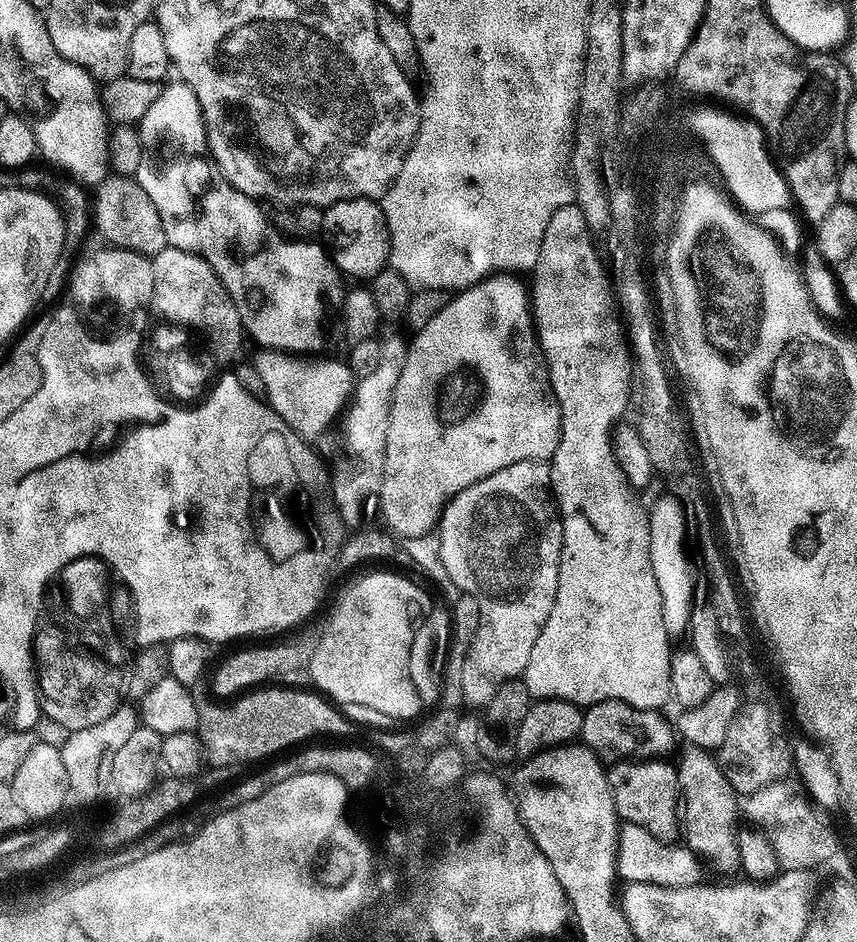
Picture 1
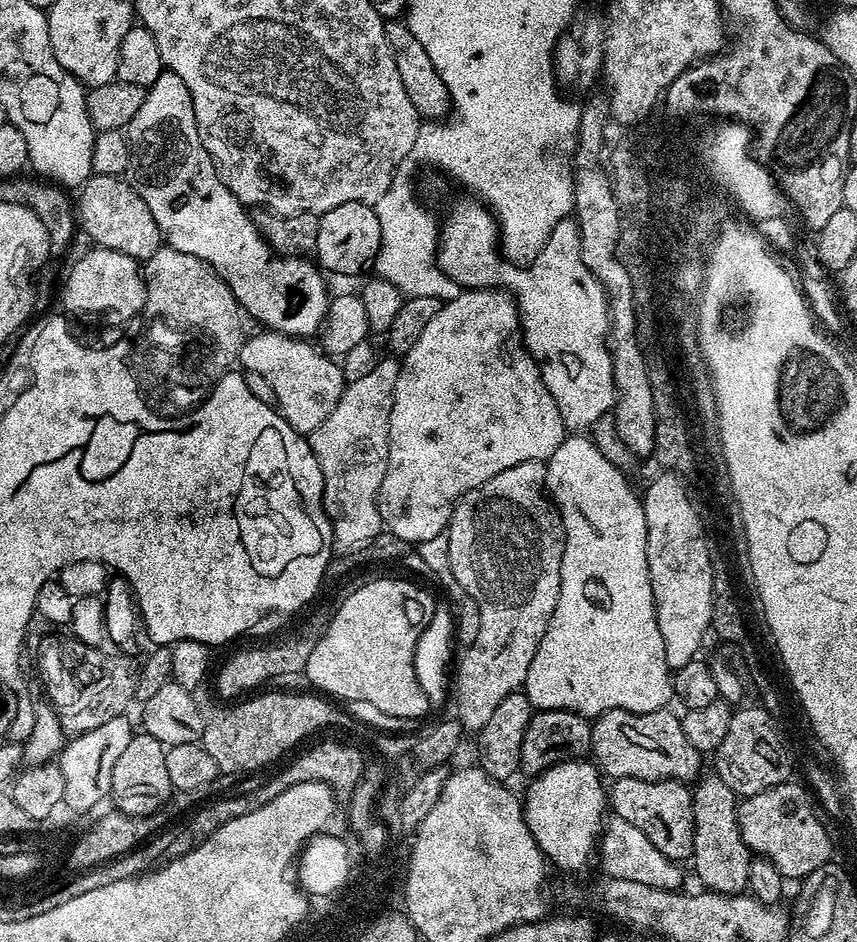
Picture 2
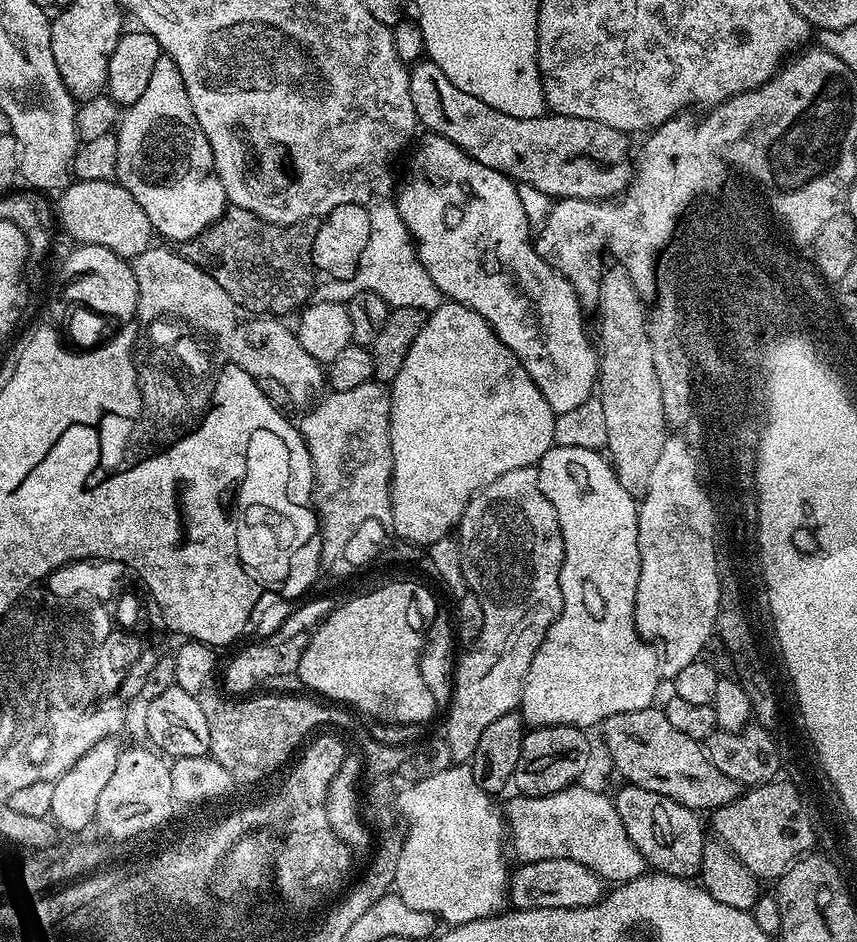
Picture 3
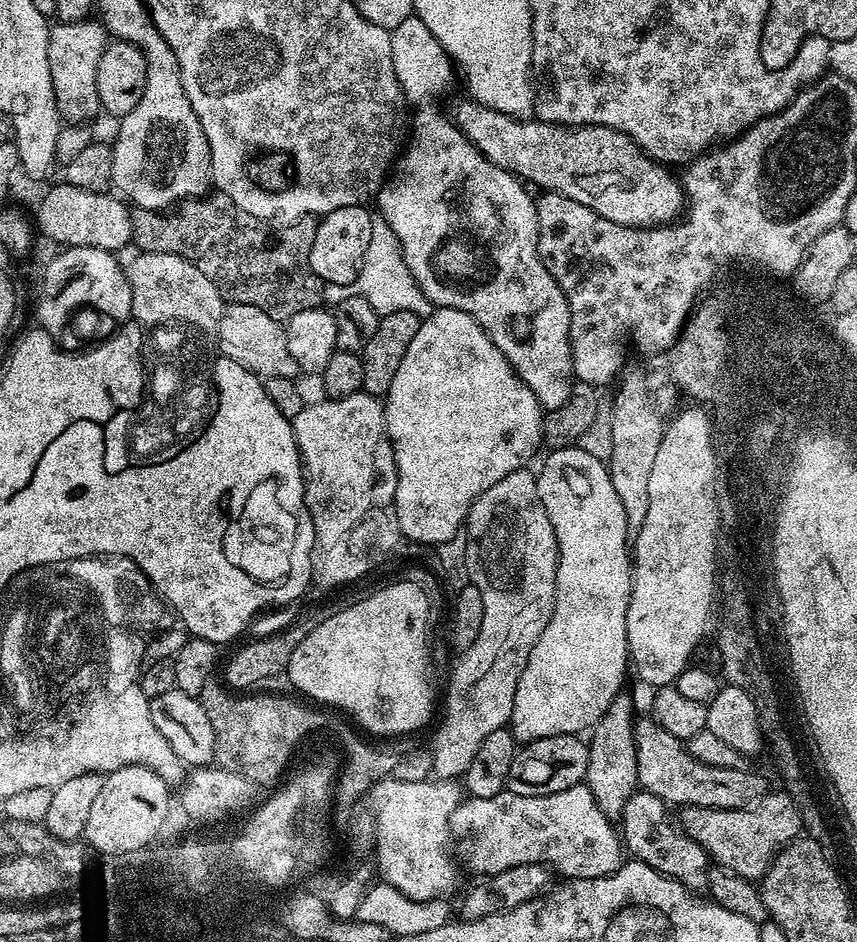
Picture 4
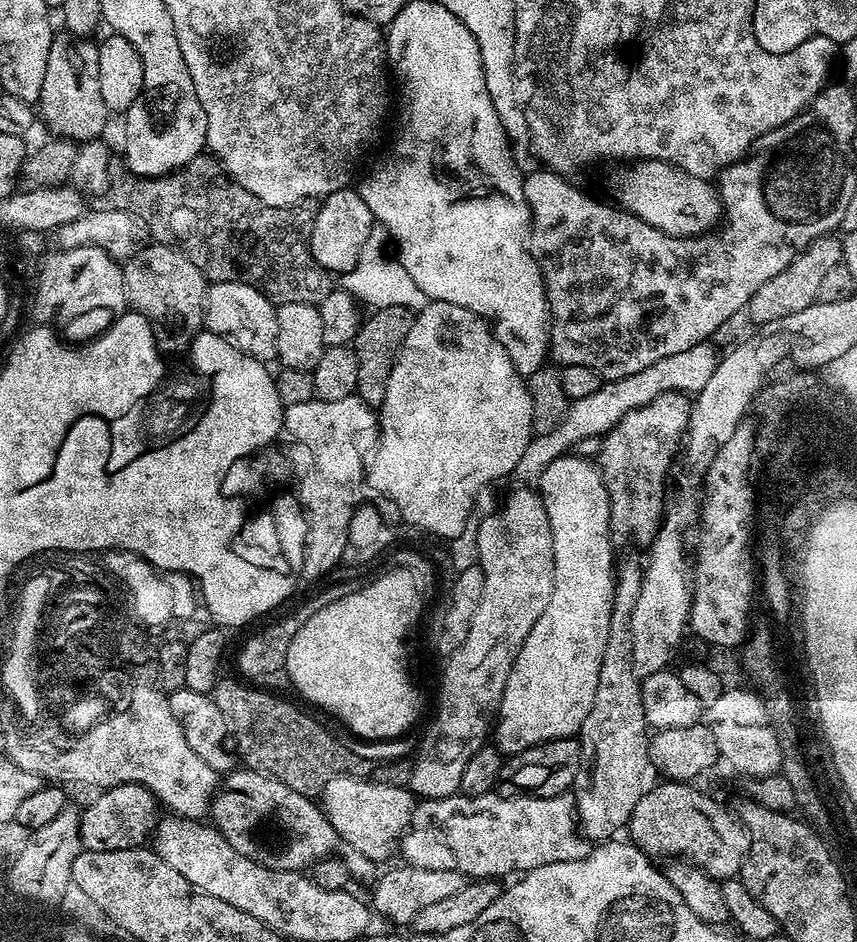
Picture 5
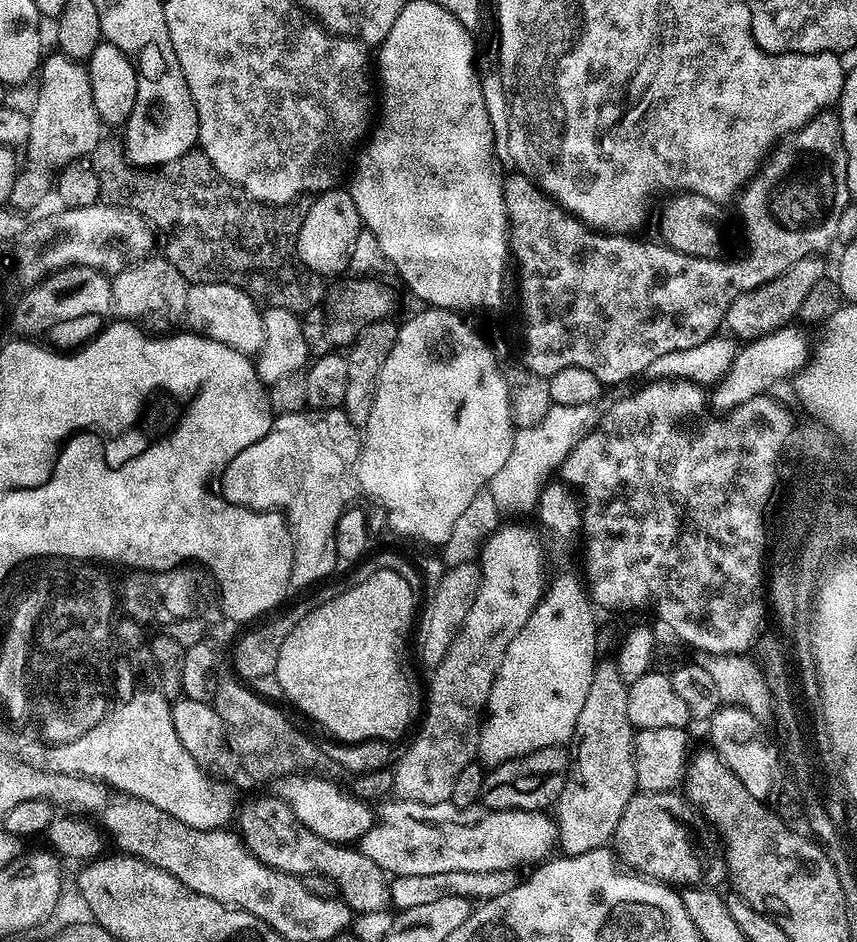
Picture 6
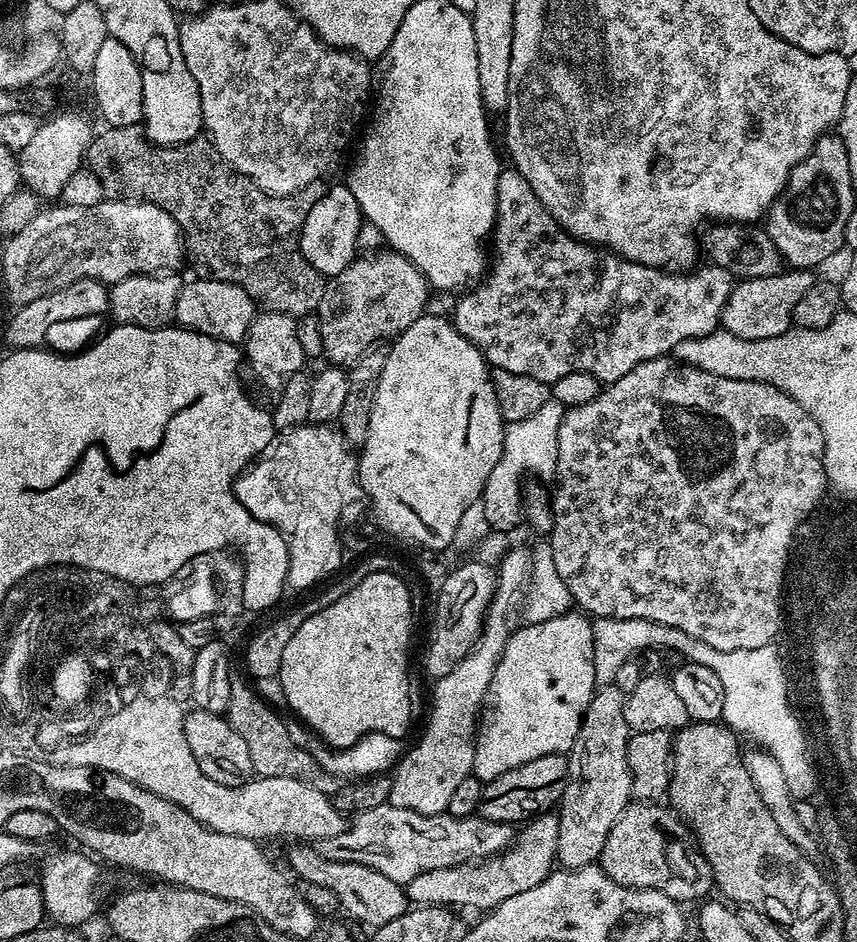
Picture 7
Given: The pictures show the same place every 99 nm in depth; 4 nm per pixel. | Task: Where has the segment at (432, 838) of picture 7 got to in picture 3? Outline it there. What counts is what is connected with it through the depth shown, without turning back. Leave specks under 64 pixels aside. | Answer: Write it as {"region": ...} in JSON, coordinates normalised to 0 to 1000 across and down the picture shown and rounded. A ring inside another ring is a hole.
{"region":[[[669,834],[658,837],[641,845],[599,844],[593,855],[587,855],[586,865],[590,872],[590,883],[595,896],[602,899],[608,914],[641,913],[642,911],[665,911],[679,919],[698,928],[706,936],[727,936],[753,929],[751,908],[735,894],[735,885],[730,885],[730,877],[726,877],[726,868],[721,868],[718,848],[705,841],[694,841],[691,837]]]}

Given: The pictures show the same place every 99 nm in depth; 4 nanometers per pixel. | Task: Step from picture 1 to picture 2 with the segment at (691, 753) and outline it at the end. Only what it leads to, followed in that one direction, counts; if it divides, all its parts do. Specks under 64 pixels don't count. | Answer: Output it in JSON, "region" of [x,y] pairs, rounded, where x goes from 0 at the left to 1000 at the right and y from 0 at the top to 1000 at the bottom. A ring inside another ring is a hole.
{"region":[[[834,822],[818,823],[811,829],[807,842],[807,863],[810,864],[810,898],[805,910],[805,918],[812,925],[820,942],[827,947],[861,951],[873,947],[875,936],[875,919],[880,912],[866,894],[866,885],[861,881],[859,855],[861,846],[842,826]]]}

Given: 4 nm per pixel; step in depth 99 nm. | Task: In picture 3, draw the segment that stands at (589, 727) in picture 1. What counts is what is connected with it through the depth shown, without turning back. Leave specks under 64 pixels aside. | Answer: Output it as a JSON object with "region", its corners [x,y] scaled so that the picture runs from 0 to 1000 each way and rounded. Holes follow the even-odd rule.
{"region":[[[769,751],[716,758],[705,764],[702,776],[715,813],[729,824],[732,831],[749,839],[777,843],[777,847],[786,847],[786,851],[809,860],[834,860],[866,844],[866,833],[828,809],[820,789],[790,775]]]}

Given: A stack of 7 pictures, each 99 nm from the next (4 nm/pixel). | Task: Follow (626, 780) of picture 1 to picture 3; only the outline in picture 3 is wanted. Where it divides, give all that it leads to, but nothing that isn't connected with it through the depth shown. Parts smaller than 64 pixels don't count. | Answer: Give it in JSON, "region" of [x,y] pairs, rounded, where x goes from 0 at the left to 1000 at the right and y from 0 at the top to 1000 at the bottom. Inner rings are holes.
{"region":[[[734,831],[727,835],[716,845],[721,868],[726,868],[726,877],[730,877],[735,894],[740,894],[742,901],[751,908],[753,918],[792,934],[811,931],[819,919],[824,895],[821,879],[812,867],[816,865],[809,859],[786,851],[786,847],[777,847],[777,843],[763,843],[763,839],[749,839]]]}

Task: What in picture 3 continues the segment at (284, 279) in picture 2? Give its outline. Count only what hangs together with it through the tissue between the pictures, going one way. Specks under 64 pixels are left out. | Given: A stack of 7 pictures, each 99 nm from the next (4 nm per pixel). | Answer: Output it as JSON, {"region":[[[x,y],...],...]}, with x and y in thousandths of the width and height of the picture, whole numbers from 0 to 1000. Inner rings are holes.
{"region":[[[188,57],[184,62],[166,104],[144,116],[133,143],[138,151],[135,191],[147,202],[152,202],[156,214],[170,223],[170,231],[175,231],[179,243],[186,249],[188,246],[196,255],[223,257],[261,228],[264,209],[252,184],[245,151],[240,151],[240,142],[236,142],[236,134],[231,134],[226,125],[226,117],[217,100],[217,87],[212,87],[212,74],[208,74],[205,67],[195,57]]]}

